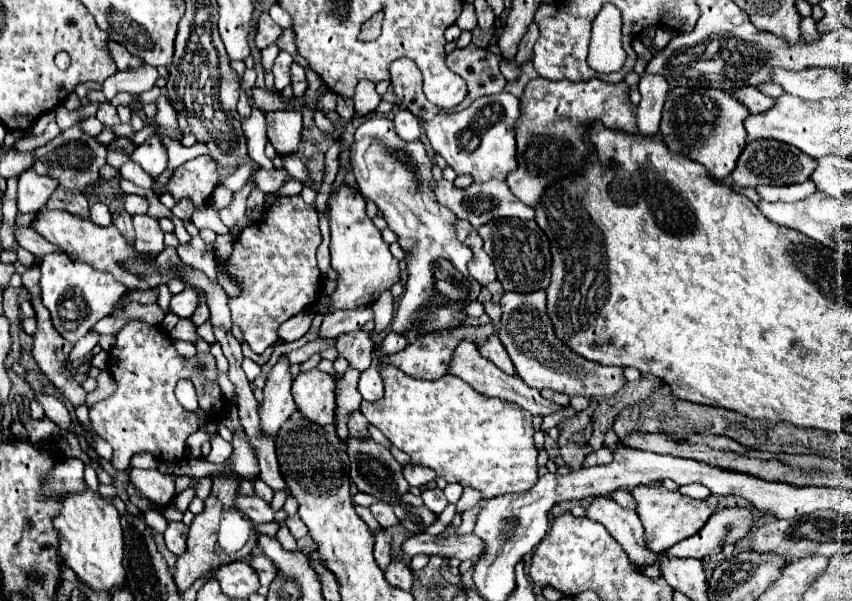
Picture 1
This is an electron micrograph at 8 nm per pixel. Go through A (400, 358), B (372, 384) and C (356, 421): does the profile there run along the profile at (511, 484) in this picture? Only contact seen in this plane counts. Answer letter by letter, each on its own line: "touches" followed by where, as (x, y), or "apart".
A: touches (409, 374)
B: touches (383, 386)
C: touches (363, 416)

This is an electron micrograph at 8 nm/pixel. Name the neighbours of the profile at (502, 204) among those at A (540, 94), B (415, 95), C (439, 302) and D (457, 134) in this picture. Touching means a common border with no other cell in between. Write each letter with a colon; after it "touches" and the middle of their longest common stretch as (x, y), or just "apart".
A: touches (517, 196)
B: apart
C: touches (436, 194)
D: touches (489, 180)

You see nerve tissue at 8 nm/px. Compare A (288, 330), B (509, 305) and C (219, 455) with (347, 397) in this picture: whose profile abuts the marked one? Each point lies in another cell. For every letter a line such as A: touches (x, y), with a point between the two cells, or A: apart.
A: apart
B: apart
C: apart

